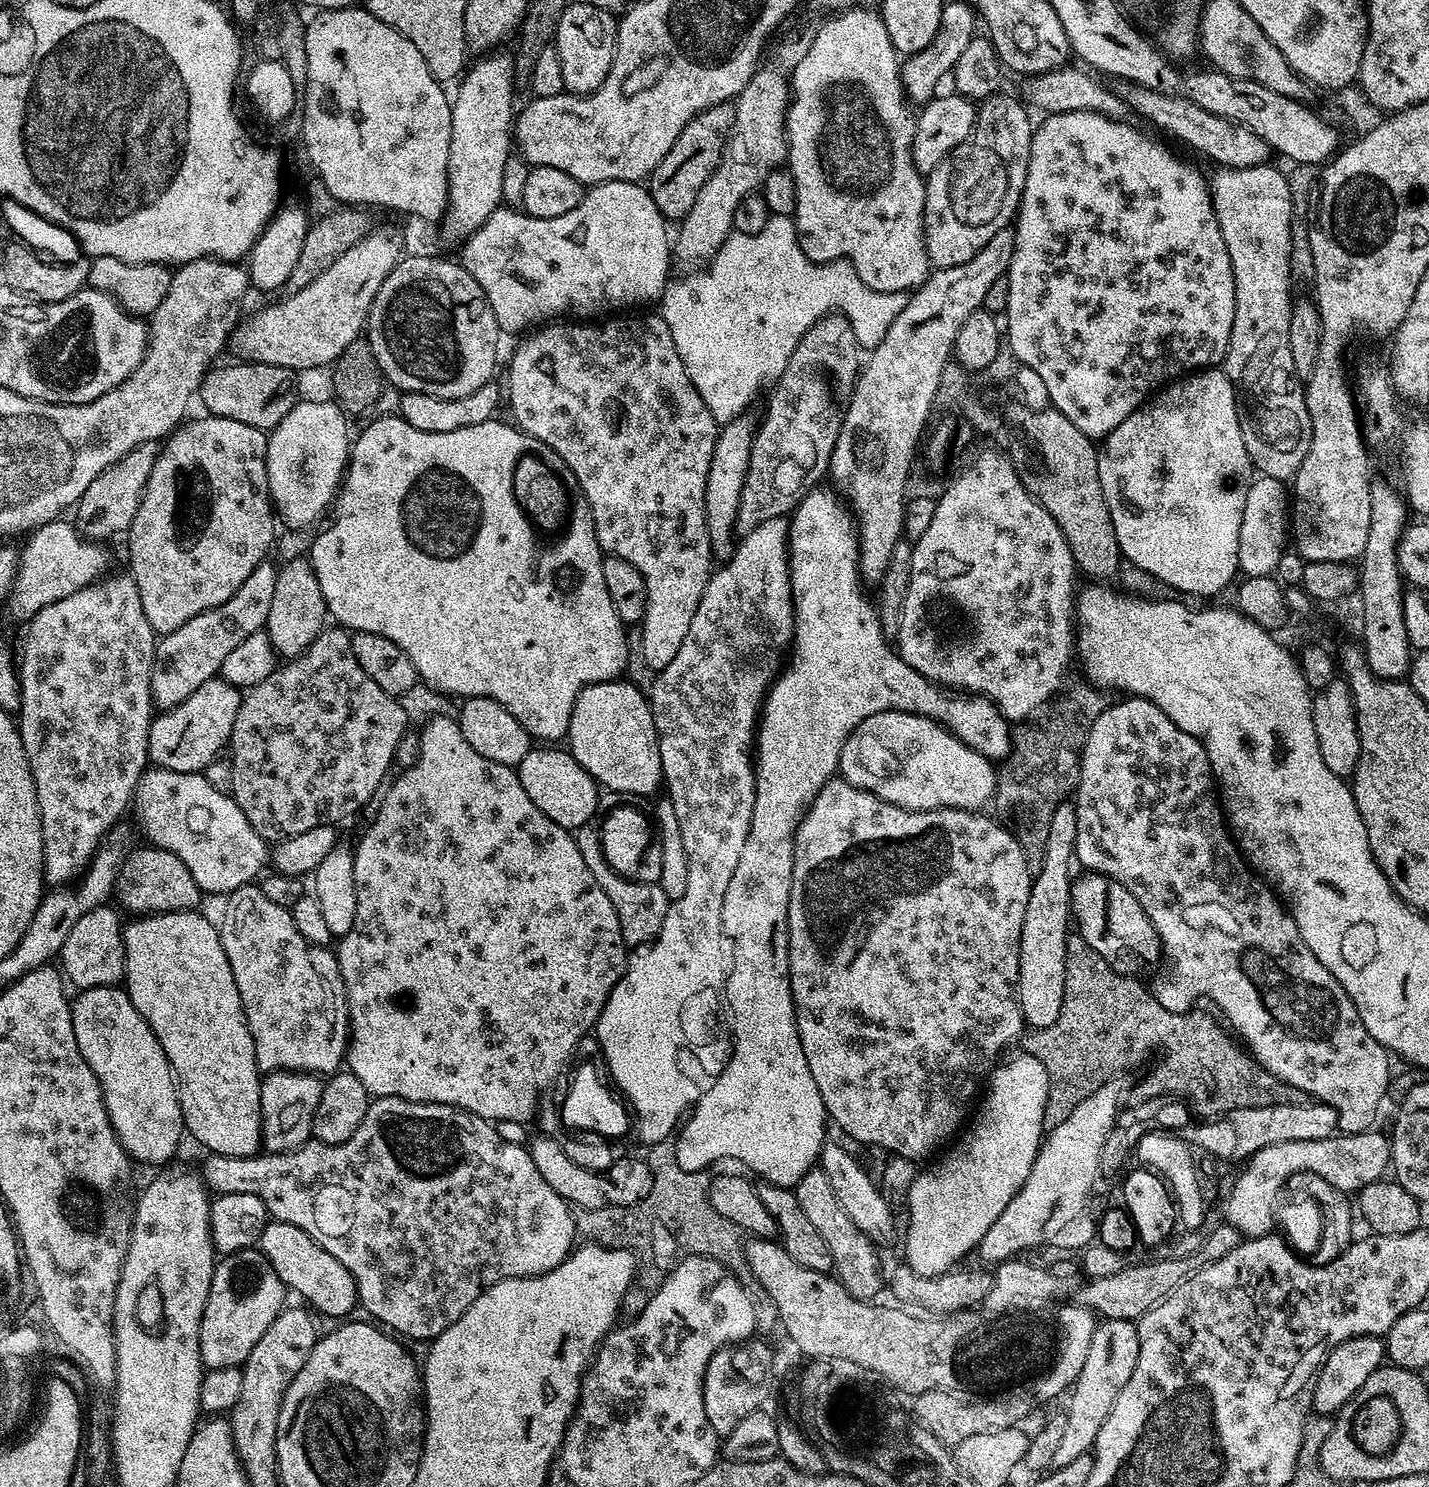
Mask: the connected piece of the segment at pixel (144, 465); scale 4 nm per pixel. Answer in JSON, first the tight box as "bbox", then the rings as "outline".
{"bbox":[74,440,161,542],"outline":[[[151,440],[145,444],[138,445],[130,450],[118,462],[114,462],[86,490],[80,495],[74,505],[74,523],[76,531],[88,540],[97,542],[108,542],[111,536],[127,533],[128,528],[134,522],[138,514],[138,506],[142,502],[142,494],[146,482],[150,478],[150,470],[154,470],[154,462],[160,453],[161,445]]]}

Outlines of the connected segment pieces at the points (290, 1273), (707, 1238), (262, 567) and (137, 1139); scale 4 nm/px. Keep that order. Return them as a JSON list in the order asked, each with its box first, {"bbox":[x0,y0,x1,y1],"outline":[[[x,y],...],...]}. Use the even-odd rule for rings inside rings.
[{"bbox":[258,1220,357,1317],"outline":[[[272,1220],[264,1227],[258,1247],[270,1266],[274,1266],[274,1274],[282,1278],[285,1289],[289,1293],[297,1292],[305,1300],[301,1301],[315,1309],[321,1317],[344,1316],[352,1307],[357,1307],[356,1283],[350,1270],[346,1270],[334,1254],[326,1254],[326,1250],[322,1250],[322,1246],[318,1246],[306,1230],[298,1230],[298,1226],[290,1226],[281,1220]]]},{"bbox":[575,1144,780,1333],"outline":[[[653,1144],[647,1149],[646,1159],[652,1168],[652,1189],[642,1202],[625,1208],[581,1208],[575,1213],[577,1233],[585,1236],[585,1241],[601,1244],[604,1248],[627,1248],[638,1254],[641,1261],[649,1260],[656,1268],[667,1269],[685,1256],[708,1256],[735,1276],[740,1287],[748,1293],[754,1306],[757,1329],[761,1333],[777,1331],[780,1328],[778,1306],[774,1306],[774,1298],[766,1294],[766,1286],[754,1278],[754,1270],[750,1270],[746,1262],[745,1241],[740,1240],[741,1229],[710,1206],[708,1184],[700,1181],[698,1173],[687,1172],[676,1161],[677,1145],[673,1144]]]},{"bbox":[150,562,277,710],"outline":[[[272,562],[259,564],[238,586],[236,593],[222,606],[206,610],[198,614],[198,618],[190,618],[186,626],[178,626],[178,630],[167,633],[156,645],[156,661],[152,667],[150,686],[152,702],[157,709],[167,710],[186,702],[202,682],[213,679],[219,673],[222,662],[234,651],[234,646],[246,642],[250,634],[261,631],[267,622],[267,614],[273,605],[274,586],[277,565]]]},{"bbox":[71,986,186,1165],"outline":[[[98,986],[77,991],[75,995],[76,1000],[74,996],[71,1001],[74,1038],[78,1038],[78,1050],[82,1050],[82,1058],[86,1058],[90,1070],[94,1070],[94,1078],[98,1078],[104,1095],[104,1105],[118,1142],[133,1161],[140,1164],[167,1165],[167,1160],[179,1150],[180,1139],[186,1136],[186,1129],[180,1099],[176,1093],[176,1081],[172,1079],[172,1068],[154,1030],[150,1030],[146,1018],[138,1014],[134,1002],[130,1002],[123,987]]]}]

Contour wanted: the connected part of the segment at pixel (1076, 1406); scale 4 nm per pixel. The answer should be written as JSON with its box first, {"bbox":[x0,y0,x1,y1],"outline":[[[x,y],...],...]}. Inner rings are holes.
{"bbox":[1052,1319,1138,1468],"outline":[[[1101,1319],[1094,1330],[1094,1338],[1090,1338],[1090,1350],[1086,1354],[1086,1362],[1082,1365],[1082,1374],[1078,1374],[1075,1384],[1067,1397],[1068,1409],[1063,1413],[1066,1418],[1066,1430],[1054,1454],[1052,1468],[1064,1468],[1070,1462],[1087,1457],[1093,1451],[1098,1430],[1110,1414],[1118,1394],[1130,1376],[1134,1374],[1134,1366],[1138,1366],[1138,1330],[1130,1320]]]}

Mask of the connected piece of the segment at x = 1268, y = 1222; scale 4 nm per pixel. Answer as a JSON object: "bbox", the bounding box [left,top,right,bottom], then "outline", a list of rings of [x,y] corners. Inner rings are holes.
{"bbox":[1223,1130,1392,1237],"outline":[[[1365,1130],[1324,1138],[1322,1142],[1280,1142],[1258,1150],[1248,1157],[1240,1177],[1232,1184],[1232,1193],[1224,1204],[1223,1219],[1240,1231],[1241,1237],[1267,1236],[1277,1219],[1278,1201],[1284,1183],[1299,1172],[1320,1176],[1347,1194],[1359,1193],[1370,1182],[1381,1179],[1392,1163],[1392,1141],[1387,1135]]]}

